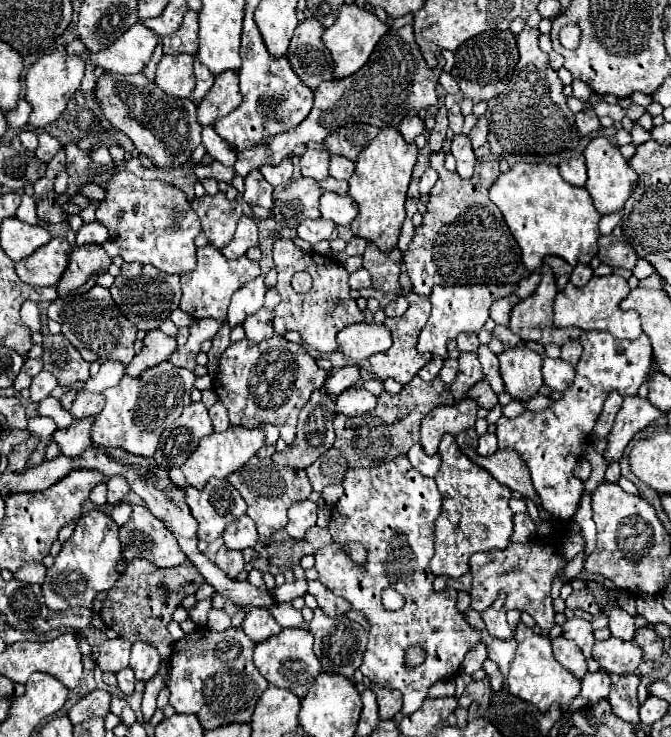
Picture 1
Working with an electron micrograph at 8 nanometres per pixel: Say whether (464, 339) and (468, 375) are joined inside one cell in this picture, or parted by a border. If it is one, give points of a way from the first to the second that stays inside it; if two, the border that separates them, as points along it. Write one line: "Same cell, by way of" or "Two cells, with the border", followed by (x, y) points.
Two cells, with the border (460, 353), (471, 352), (477, 354)

